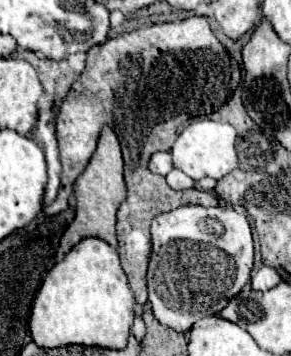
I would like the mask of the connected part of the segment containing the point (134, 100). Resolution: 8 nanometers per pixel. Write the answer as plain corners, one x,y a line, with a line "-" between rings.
207,17
157,23
91,47
87,51
85,71
73,83
55,117
63,165
61,191
65,195
71,195
75,179
89,163
101,127
113,127
115,135
119,137
125,161
123,177
127,185
127,197
117,211
117,241
123,271
139,305
145,305
147,301
145,273
151,255
149,223
153,217
181,205
209,207
219,203
211,191
195,187
181,191
171,189
163,175
155,175
147,169
149,157
155,151
169,151
177,129
193,113
217,111
227,101
229,79
229,53
213,35

